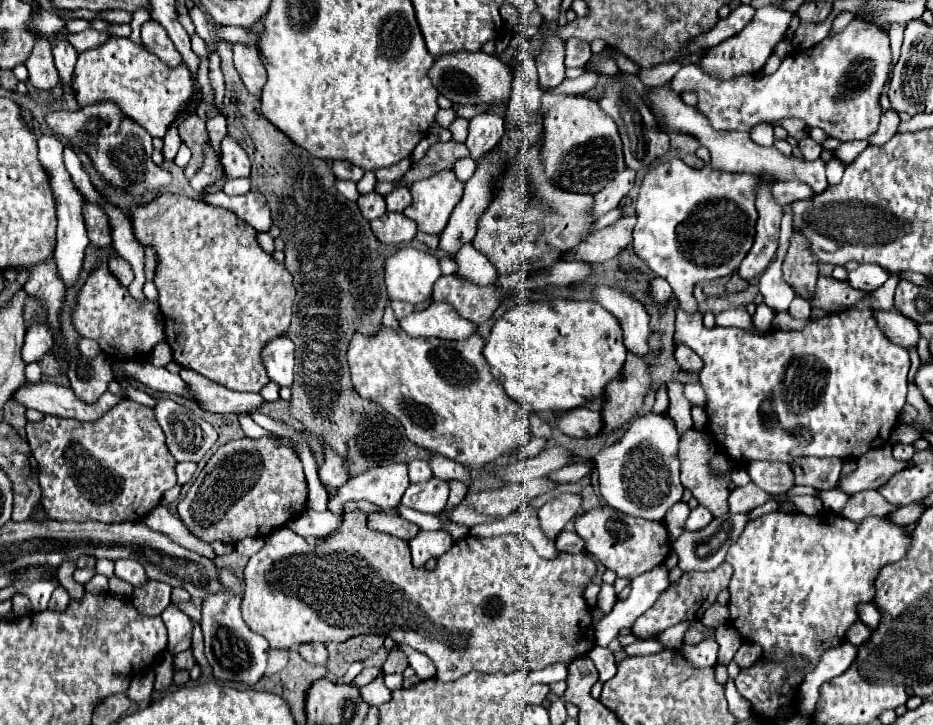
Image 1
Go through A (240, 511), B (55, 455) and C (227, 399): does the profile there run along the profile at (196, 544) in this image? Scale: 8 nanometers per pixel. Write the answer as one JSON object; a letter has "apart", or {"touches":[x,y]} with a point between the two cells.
{"A":{"touches":[191,532]},"B":{"touches":[150,511]},"C":"apart"}

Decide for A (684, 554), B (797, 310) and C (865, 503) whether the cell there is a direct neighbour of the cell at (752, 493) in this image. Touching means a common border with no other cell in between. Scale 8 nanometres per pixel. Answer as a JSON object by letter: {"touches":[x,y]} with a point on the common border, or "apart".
{"A":{"touches":[736,513]},"B":"apart","C":"apart"}

